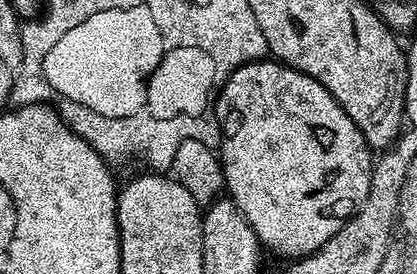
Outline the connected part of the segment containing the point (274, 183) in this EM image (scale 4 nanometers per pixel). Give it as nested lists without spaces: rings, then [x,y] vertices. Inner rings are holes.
[[[274,58],[250,60],[247,64],[242,64],[223,83],[223,89],[220,90],[219,98],[215,102],[215,115],[221,133],[221,143],[217,151],[223,166],[226,195],[238,206],[241,214],[245,214],[249,226],[253,226],[259,243],[264,249],[272,248],[277,255],[291,256],[290,258],[302,258],[313,254],[318,248],[325,246],[325,242],[329,242],[329,238],[333,238],[333,234],[337,234],[337,230],[341,230],[341,226],[345,226],[348,218],[365,202],[365,194],[369,194],[369,182],[371,181],[373,149],[365,142],[361,130],[357,130],[353,118],[349,118],[349,114],[345,114],[345,110],[339,105],[337,98],[333,98],[333,94],[329,94],[329,90],[325,90],[325,86],[321,86],[321,82],[317,82],[317,78],[309,78],[309,74],[301,74],[296,68],[280,64]]]

